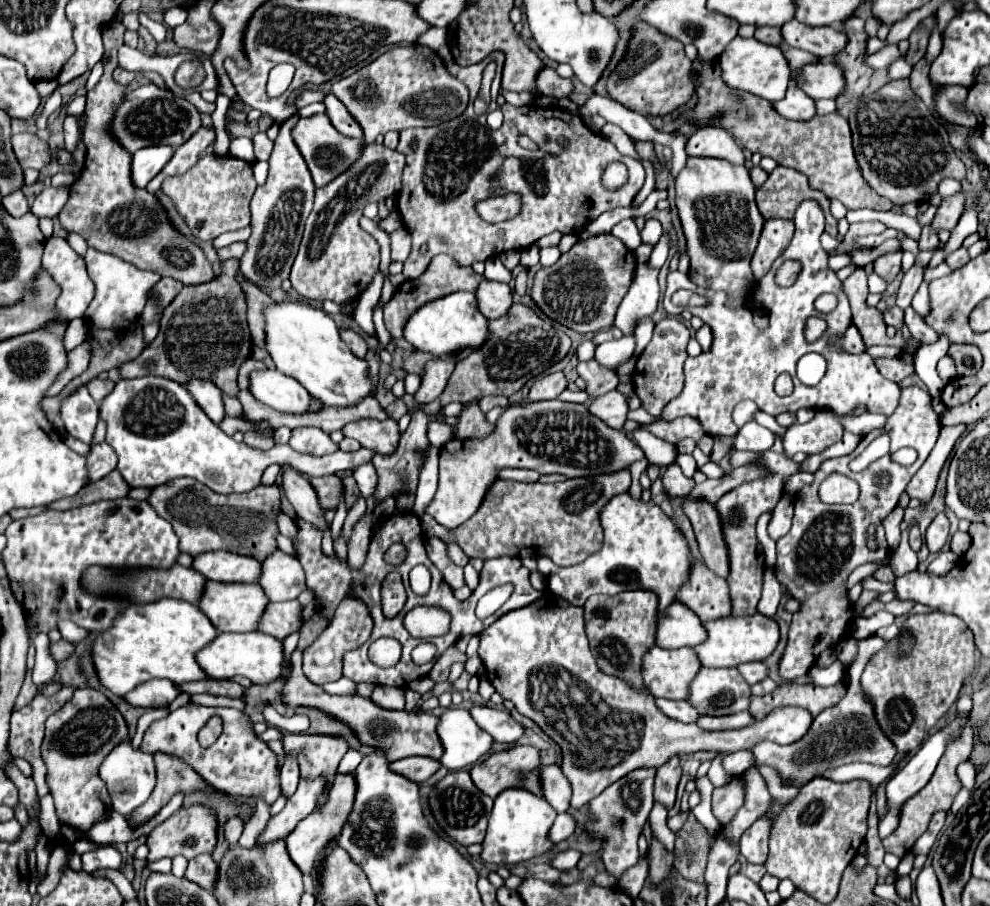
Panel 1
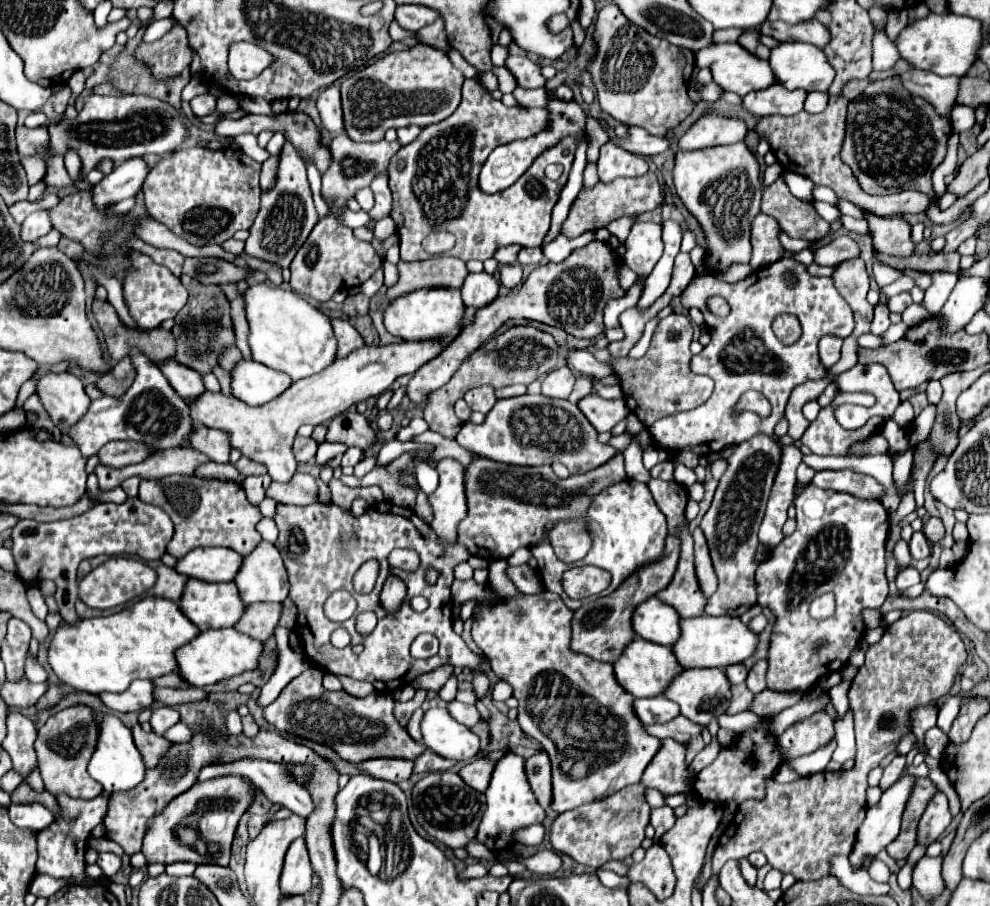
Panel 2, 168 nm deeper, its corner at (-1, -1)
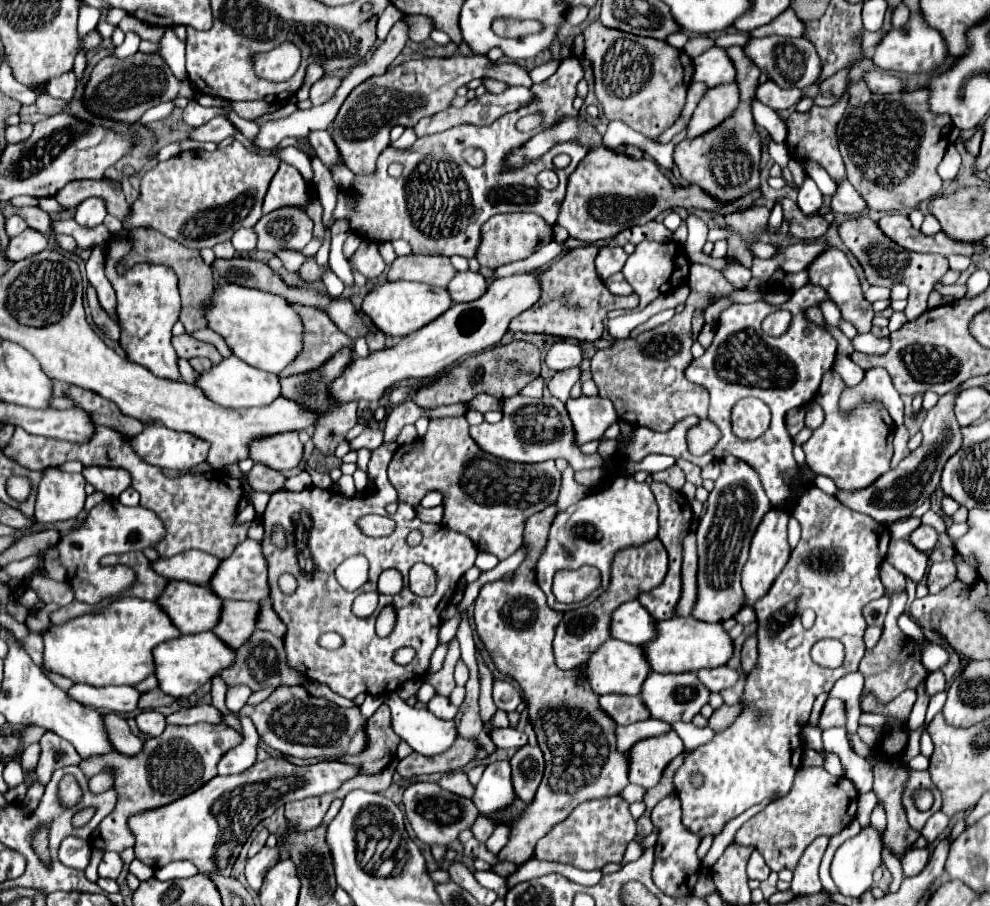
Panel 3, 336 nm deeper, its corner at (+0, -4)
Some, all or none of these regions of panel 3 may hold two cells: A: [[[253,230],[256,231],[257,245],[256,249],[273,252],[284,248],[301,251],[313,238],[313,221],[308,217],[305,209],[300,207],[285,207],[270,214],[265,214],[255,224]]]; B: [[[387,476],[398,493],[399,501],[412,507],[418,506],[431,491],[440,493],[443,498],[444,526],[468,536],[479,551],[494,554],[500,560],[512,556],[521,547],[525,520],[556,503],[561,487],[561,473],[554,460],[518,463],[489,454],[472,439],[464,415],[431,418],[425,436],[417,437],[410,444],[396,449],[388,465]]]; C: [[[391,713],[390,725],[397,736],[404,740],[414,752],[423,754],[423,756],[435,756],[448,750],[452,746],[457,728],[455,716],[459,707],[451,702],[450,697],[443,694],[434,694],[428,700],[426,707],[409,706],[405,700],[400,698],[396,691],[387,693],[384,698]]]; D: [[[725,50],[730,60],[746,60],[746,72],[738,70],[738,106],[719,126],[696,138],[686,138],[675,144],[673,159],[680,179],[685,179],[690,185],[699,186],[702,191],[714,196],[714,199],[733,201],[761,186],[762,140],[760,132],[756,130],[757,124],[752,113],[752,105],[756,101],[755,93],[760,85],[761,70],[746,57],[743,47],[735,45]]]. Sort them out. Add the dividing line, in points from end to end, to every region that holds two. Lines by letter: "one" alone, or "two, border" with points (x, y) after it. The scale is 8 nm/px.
A: one
B: one
C: two, border (425, 708), (438, 717), (454, 720)
D: one

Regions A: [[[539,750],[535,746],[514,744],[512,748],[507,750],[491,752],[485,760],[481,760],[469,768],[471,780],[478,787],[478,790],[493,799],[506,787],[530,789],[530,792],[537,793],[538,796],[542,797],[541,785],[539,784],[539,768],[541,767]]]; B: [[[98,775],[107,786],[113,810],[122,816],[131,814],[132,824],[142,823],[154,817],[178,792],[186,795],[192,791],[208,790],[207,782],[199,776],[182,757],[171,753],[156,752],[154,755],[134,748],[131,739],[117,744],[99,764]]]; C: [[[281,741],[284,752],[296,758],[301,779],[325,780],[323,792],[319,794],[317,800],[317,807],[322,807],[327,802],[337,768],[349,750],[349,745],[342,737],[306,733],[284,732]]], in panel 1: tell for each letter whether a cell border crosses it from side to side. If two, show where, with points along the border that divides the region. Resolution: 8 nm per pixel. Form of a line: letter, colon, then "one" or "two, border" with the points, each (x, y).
A: one
B: two, border (153, 755), (155, 785), (145, 802), (130, 813)
C: one

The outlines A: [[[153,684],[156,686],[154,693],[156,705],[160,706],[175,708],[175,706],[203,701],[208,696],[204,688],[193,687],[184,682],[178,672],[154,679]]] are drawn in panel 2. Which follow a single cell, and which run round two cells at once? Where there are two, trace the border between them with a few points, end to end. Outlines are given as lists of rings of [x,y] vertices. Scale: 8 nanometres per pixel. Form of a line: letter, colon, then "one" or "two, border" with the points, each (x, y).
A: two, border (189, 686), (180, 688), (158, 686), (156, 688)

